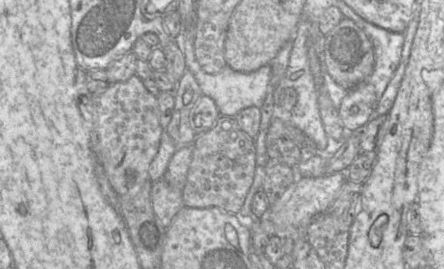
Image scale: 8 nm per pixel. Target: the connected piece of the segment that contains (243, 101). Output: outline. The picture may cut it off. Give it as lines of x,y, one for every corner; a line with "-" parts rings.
181,25
181,32
184,41
184,61
186,69
196,79
202,95
208,96
214,100
221,116
235,117
241,110
248,107
258,107
264,103
267,94
267,86
270,80
271,67
269,64
260,67
253,72
235,71
226,65
216,74
204,72
197,62
194,54
194,30
184,30

